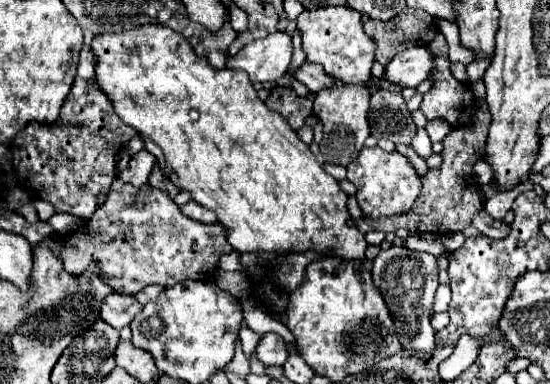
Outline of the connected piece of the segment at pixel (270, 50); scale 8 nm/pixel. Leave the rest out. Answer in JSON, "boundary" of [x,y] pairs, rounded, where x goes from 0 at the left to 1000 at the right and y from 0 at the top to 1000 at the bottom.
{"boundary":[[[502,83],[447,115],[415,156],[415,172],[444,182],[458,214],[498,214],[524,182],[527,146],[531,99],[520,83]]]}

